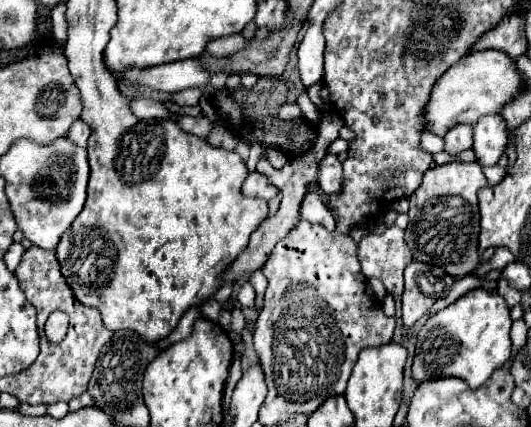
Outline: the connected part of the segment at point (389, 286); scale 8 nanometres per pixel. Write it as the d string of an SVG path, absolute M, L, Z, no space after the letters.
M395 224L383 234L365 236L359 246L361 272L367 278L379 278L389 294L403 292L403 270L413 260L409 246L403 240L403 230Z

